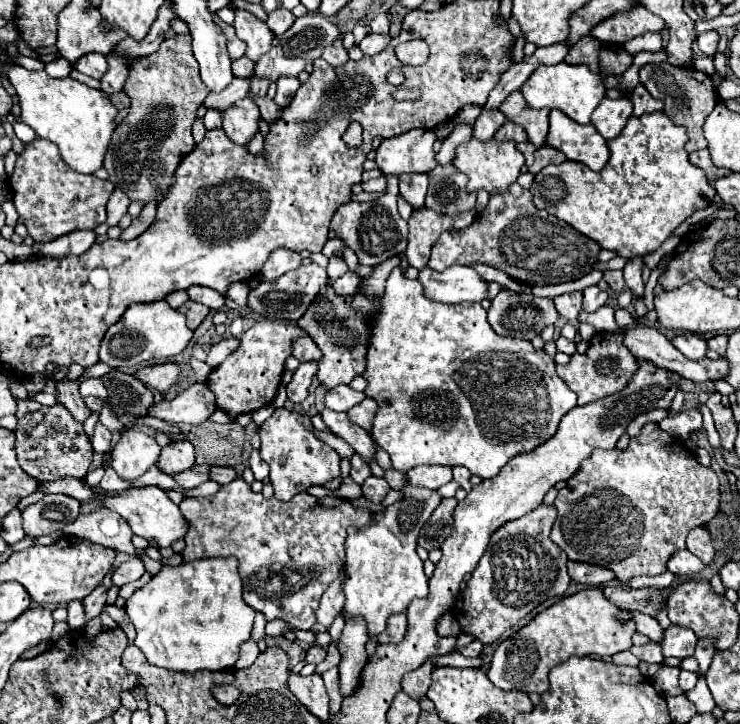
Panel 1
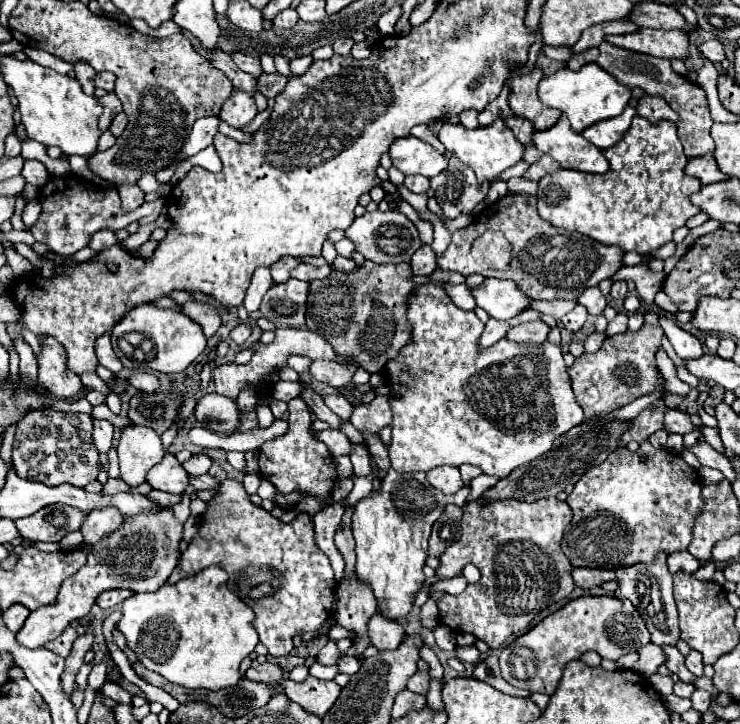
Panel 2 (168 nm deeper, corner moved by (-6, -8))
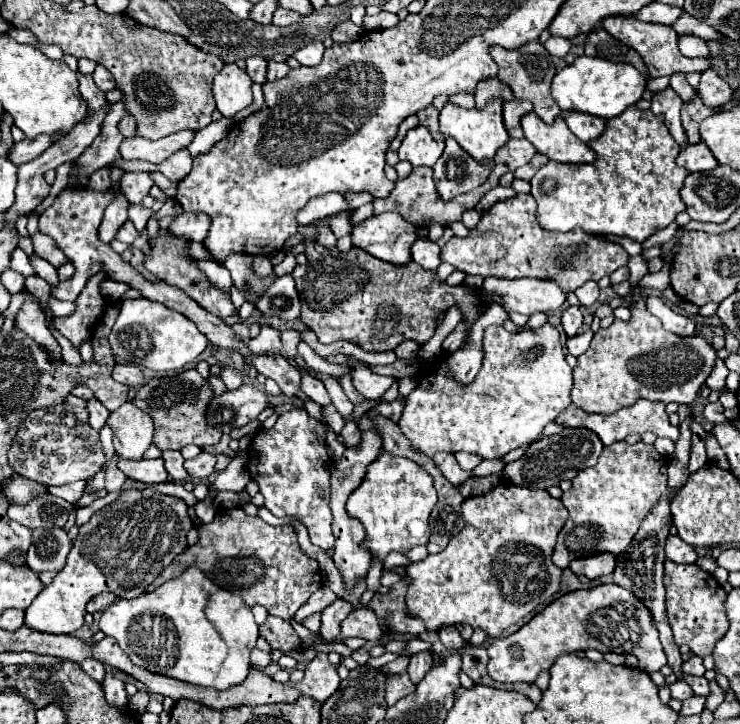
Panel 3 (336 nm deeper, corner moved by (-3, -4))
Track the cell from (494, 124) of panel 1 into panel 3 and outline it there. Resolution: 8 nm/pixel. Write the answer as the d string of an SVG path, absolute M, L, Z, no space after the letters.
M490 77L490 79L484 79L478 83L474 97L476 97L476 107L482 107L492 97L502 97L504 101L508 101L514 95L512 95L512 89L506 87L506 83L502 83L498 77Z

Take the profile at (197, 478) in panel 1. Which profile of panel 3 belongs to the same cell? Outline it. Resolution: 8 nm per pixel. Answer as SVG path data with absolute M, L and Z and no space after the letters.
M120 459L118 467L134 481L142 481L148 485L154 483L166 483L166 469L162 465L162 459L142 459L142 461L128 461L128 459Z

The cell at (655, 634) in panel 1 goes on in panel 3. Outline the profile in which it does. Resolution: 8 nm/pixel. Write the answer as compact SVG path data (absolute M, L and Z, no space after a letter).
M684 677L684 681L692 687L694 695L702 695L702 697L710 695L710 687L708 687L708 679L706 677Z

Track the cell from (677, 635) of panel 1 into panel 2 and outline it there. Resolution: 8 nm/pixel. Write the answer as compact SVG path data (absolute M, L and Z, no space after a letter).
M691 649L691 651L689 651L689 655L685 657L685 667L687 667L693 675L701 677L701 675L703 675L703 657L701 657L701 653Z

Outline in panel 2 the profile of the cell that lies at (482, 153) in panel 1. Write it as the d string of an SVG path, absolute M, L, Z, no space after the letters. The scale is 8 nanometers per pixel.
M495 121L489 127L479 127L479 129L465 129L463 125L455 123L443 123L439 131L439 141L445 145L447 153L455 155L461 163L469 165L475 175L479 185L483 181L493 181L497 179L505 169L517 165L523 159L523 145L513 137L511 129L503 121Z

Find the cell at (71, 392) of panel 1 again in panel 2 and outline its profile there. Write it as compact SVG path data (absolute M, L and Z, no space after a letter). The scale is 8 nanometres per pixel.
M41 337L43 351L39 355L39 383L59 399L75 399L85 387L79 375L69 373L65 365L65 351L53 337Z

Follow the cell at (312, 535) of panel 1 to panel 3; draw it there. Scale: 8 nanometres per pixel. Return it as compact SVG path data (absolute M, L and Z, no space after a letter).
M218 509L216 519L198 531L200 541L178 555L156 577L158 585L178 577L188 567L198 567L212 583L240 595L246 605L262 605L270 615L286 621L322 587L318 563L302 553L294 527L290 525L272 527L260 517L248 517L242 509Z

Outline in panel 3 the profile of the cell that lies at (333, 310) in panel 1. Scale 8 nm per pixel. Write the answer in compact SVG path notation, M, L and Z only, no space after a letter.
M304 237L302 243L306 247L306 263L296 265L292 273L302 301L300 319L322 343L350 339L364 351L392 351L408 339L424 345L434 335L438 317L456 305L466 323L466 337L462 341L466 345L470 327L488 305L480 289L466 285L450 287L436 277L436 271L426 271L414 261L398 267L378 261L358 247L350 251L340 251L338 247L326 249L310 237Z

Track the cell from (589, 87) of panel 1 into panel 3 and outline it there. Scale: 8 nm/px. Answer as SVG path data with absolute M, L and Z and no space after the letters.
M578 57L572 65L566 65L552 81L552 97L562 111L582 111L602 119L618 117L626 107L636 105L642 99L648 77L630 63L614 63L600 57Z

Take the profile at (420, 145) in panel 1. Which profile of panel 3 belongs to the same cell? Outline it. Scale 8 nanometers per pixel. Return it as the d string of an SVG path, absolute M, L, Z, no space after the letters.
M418 125L410 129L398 149L402 161L410 161L412 165L426 165L432 167L444 151L444 141L436 141L428 127Z

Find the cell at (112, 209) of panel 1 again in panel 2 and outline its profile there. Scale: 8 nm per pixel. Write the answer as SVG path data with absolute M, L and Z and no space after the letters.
M117 185L119 197L121 197L121 209L125 213L135 211L143 203L143 191L137 185Z

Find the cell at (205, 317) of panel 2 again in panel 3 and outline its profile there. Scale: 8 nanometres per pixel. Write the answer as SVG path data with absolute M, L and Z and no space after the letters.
M168 229L158 231L158 237L154 239L154 243L150 243L150 253L148 257L144 257L144 267L156 275L160 281L166 281L168 285L176 285L180 287L184 293L188 293L194 301L198 301L198 305L202 305L206 311L218 315L218 317L228 317L236 313L236 307L230 301L230 295L224 293L222 289L218 289L216 285L212 285L208 281L208 277L198 269L196 259L190 257L188 253L188 239L174 235Z

